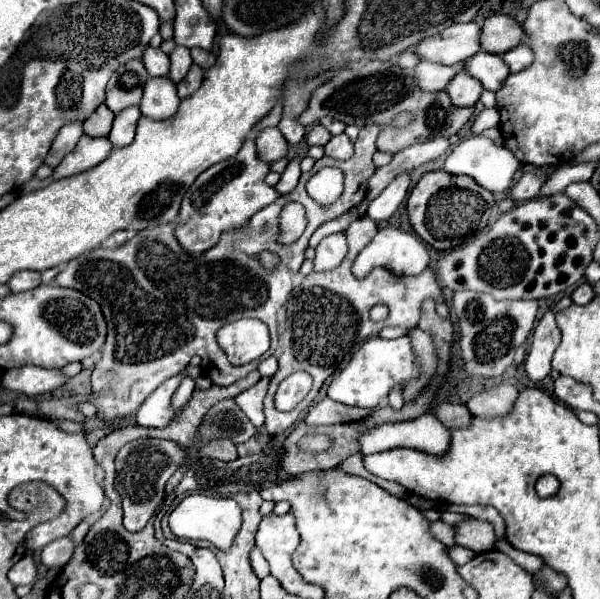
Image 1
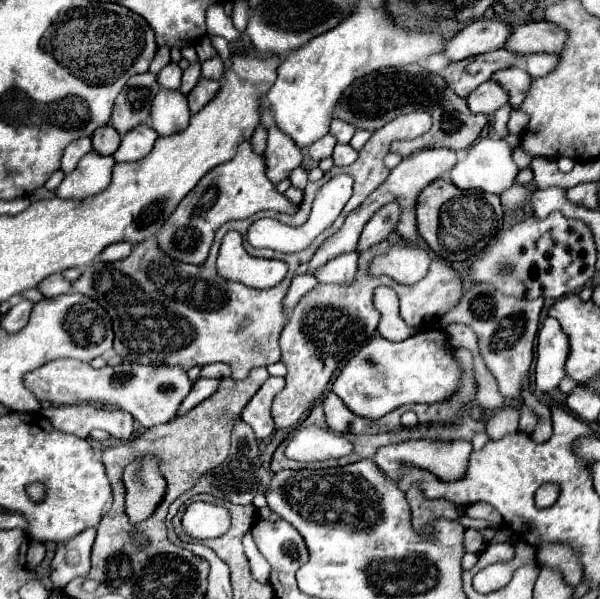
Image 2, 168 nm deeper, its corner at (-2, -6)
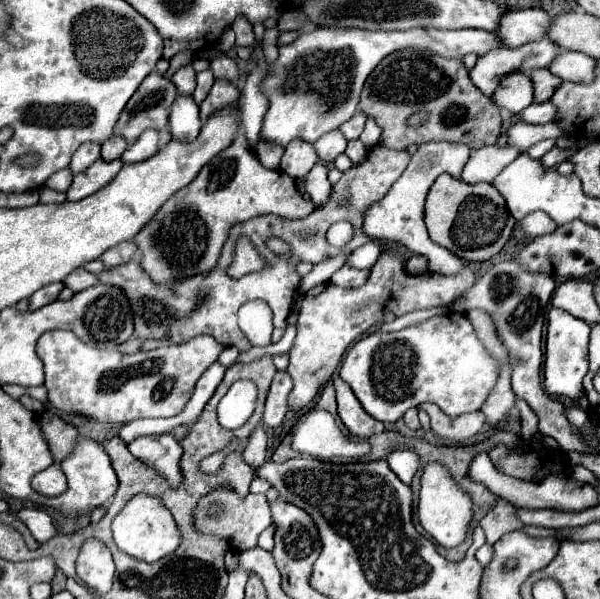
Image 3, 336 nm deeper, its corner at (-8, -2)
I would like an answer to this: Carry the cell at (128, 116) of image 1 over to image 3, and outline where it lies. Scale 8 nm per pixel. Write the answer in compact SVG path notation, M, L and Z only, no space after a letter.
M144 131L124 153L122 153L122 161L124 163L138 163L142 159L152 157L158 149L162 149L168 141L172 139L172 135L168 131Z

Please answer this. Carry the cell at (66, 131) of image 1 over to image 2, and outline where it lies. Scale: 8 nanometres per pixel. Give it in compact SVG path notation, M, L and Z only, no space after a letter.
M88 137L72 141L72 143L66 147L64 155L62 155L62 171L64 171L64 173L72 173L72 171L76 169L78 161L80 161L86 153L90 153L90 151L92 151L92 141L90 141Z

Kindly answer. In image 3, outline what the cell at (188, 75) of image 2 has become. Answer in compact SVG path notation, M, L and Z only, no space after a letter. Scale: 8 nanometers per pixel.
M204 69L204 71L200 71L200 73L196 75L196 89L194 89L194 93L192 93L192 97L194 97L196 103L202 103L202 101L204 101L204 97L208 95L212 83L214 83L214 75L212 75L210 69Z

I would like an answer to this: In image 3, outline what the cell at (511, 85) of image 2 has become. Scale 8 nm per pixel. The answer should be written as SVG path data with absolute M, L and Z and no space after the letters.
M548 69L530 71L530 79L534 83L534 101L538 101L538 103L548 101L552 97L554 89L562 83L562 79L552 75Z

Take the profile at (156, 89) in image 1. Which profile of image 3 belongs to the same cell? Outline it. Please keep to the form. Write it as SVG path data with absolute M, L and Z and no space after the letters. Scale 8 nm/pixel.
M178 95L170 109L170 133L174 139L192 141L198 137L202 121L198 117L198 105L190 95Z

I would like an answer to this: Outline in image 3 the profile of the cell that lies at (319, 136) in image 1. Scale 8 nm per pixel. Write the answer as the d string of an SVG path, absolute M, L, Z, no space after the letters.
M334 129L334 131L326 133L324 137L320 137L320 139L314 143L314 149L316 149L318 157L320 157L324 163L332 163L340 153L344 153L346 143L348 143L348 141L344 139L344 135L342 135L338 129Z

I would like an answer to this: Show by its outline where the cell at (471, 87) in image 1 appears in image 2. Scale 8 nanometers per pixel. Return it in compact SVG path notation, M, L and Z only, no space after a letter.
M494 81L482 83L466 99L468 99L468 107L472 113L484 113L484 115L490 115L490 113L498 111L500 107L510 105L506 89L502 89L502 85L494 83Z

